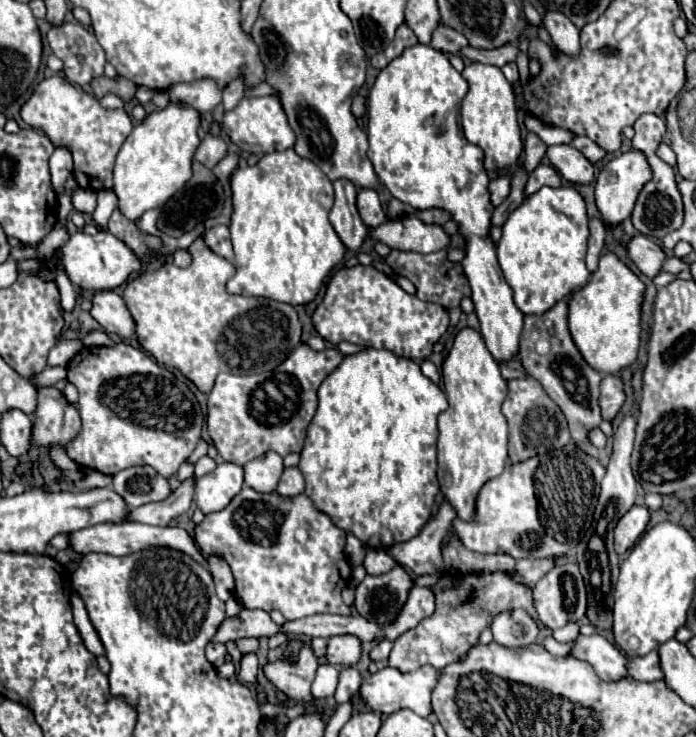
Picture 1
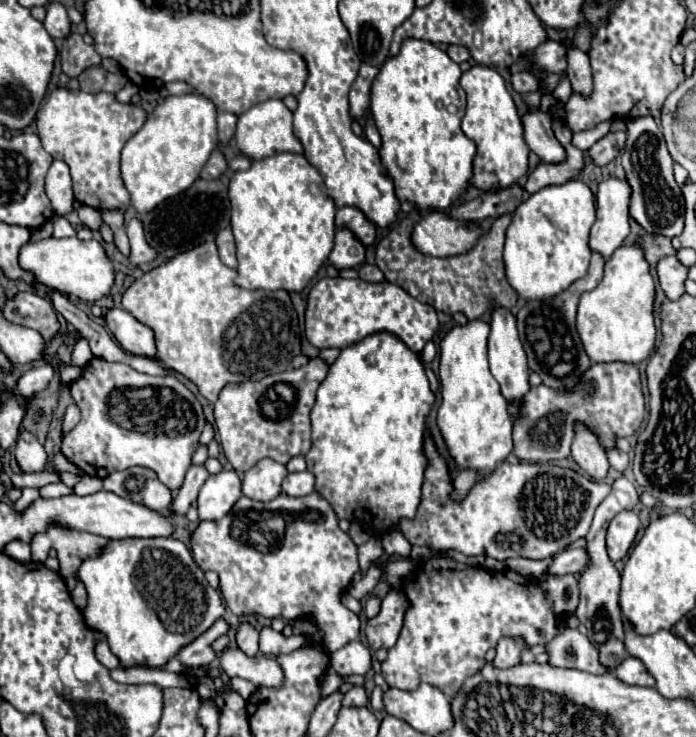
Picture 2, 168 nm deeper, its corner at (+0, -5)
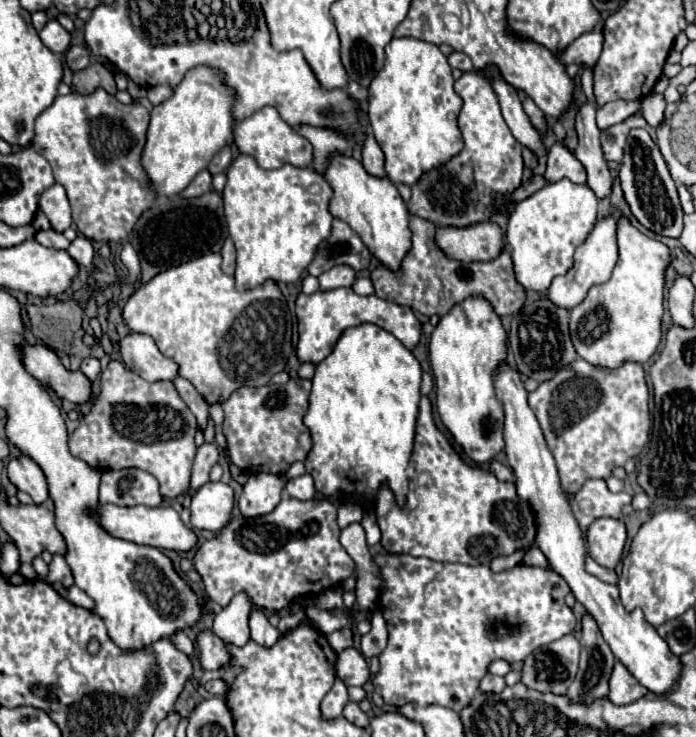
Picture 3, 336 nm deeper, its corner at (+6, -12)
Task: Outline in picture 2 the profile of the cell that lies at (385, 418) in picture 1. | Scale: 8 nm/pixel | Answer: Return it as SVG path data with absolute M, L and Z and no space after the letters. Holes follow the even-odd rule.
M379 331L341 349L337 361L329 367L327 379L317 389L317 403L311 411L313 447L305 457L307 471L315 475L315 491L331 503L339 519L365 521L365 527L375 535L383 535L387 529L397 527L399 517L415 517L421 501L423 471L427 467L423 453L425 417L433 401L435 395L429 389L419 355L393 333Z

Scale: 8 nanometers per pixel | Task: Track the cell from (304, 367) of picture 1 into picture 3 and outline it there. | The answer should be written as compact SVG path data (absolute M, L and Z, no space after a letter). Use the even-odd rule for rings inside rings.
M299 376L291 378L287 384L239 388L233 392L223 404L223 434L227 438L229 464L235 464L243 472L251 472L255 458L255 472L267 470L273 474L285 474L293 462L305 460L311 450L311 436L303 424L303 416L309 408L309 392L311 380Z

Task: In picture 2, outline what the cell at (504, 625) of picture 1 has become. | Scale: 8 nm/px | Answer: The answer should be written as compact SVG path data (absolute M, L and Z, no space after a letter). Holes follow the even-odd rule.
M503 637L497 645L497 657L493 661L493 665L497 669L507 669L507 667L515 667L519 665L519 655L521 649L525 647L525 643L521 639L511 639L511 637Z

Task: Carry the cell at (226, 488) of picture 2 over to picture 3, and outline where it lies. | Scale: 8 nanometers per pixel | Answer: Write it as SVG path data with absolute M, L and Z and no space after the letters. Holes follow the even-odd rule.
M207 482L191 500L191 527L214 533L220 531L231 520L234 503L233 488L229 484Z

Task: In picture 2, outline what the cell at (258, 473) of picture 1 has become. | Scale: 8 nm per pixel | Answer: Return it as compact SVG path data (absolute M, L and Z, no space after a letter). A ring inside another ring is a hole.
M263 459L245 473L243 495L255 501L271 501L281 493L281 481L287 473L285 465L273 459Z

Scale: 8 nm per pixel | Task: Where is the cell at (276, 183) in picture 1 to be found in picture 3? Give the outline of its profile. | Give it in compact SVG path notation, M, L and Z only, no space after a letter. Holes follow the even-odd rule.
M241 154L233 160L233 164L227 170L227 184L223 190L223 202L225 202L225 218L229 236L237 250L237 266L235 266L235 282L237 290L249 290L255 286L261 286L265 280L293 284L301 278L305 268L311 264L317 246L329 238L333 216L329 212L329 200L333 196L333 190L325 182L325 178L311 166L297 168L291 164L283 164L277 170L263 170L257 166L257 162Z

